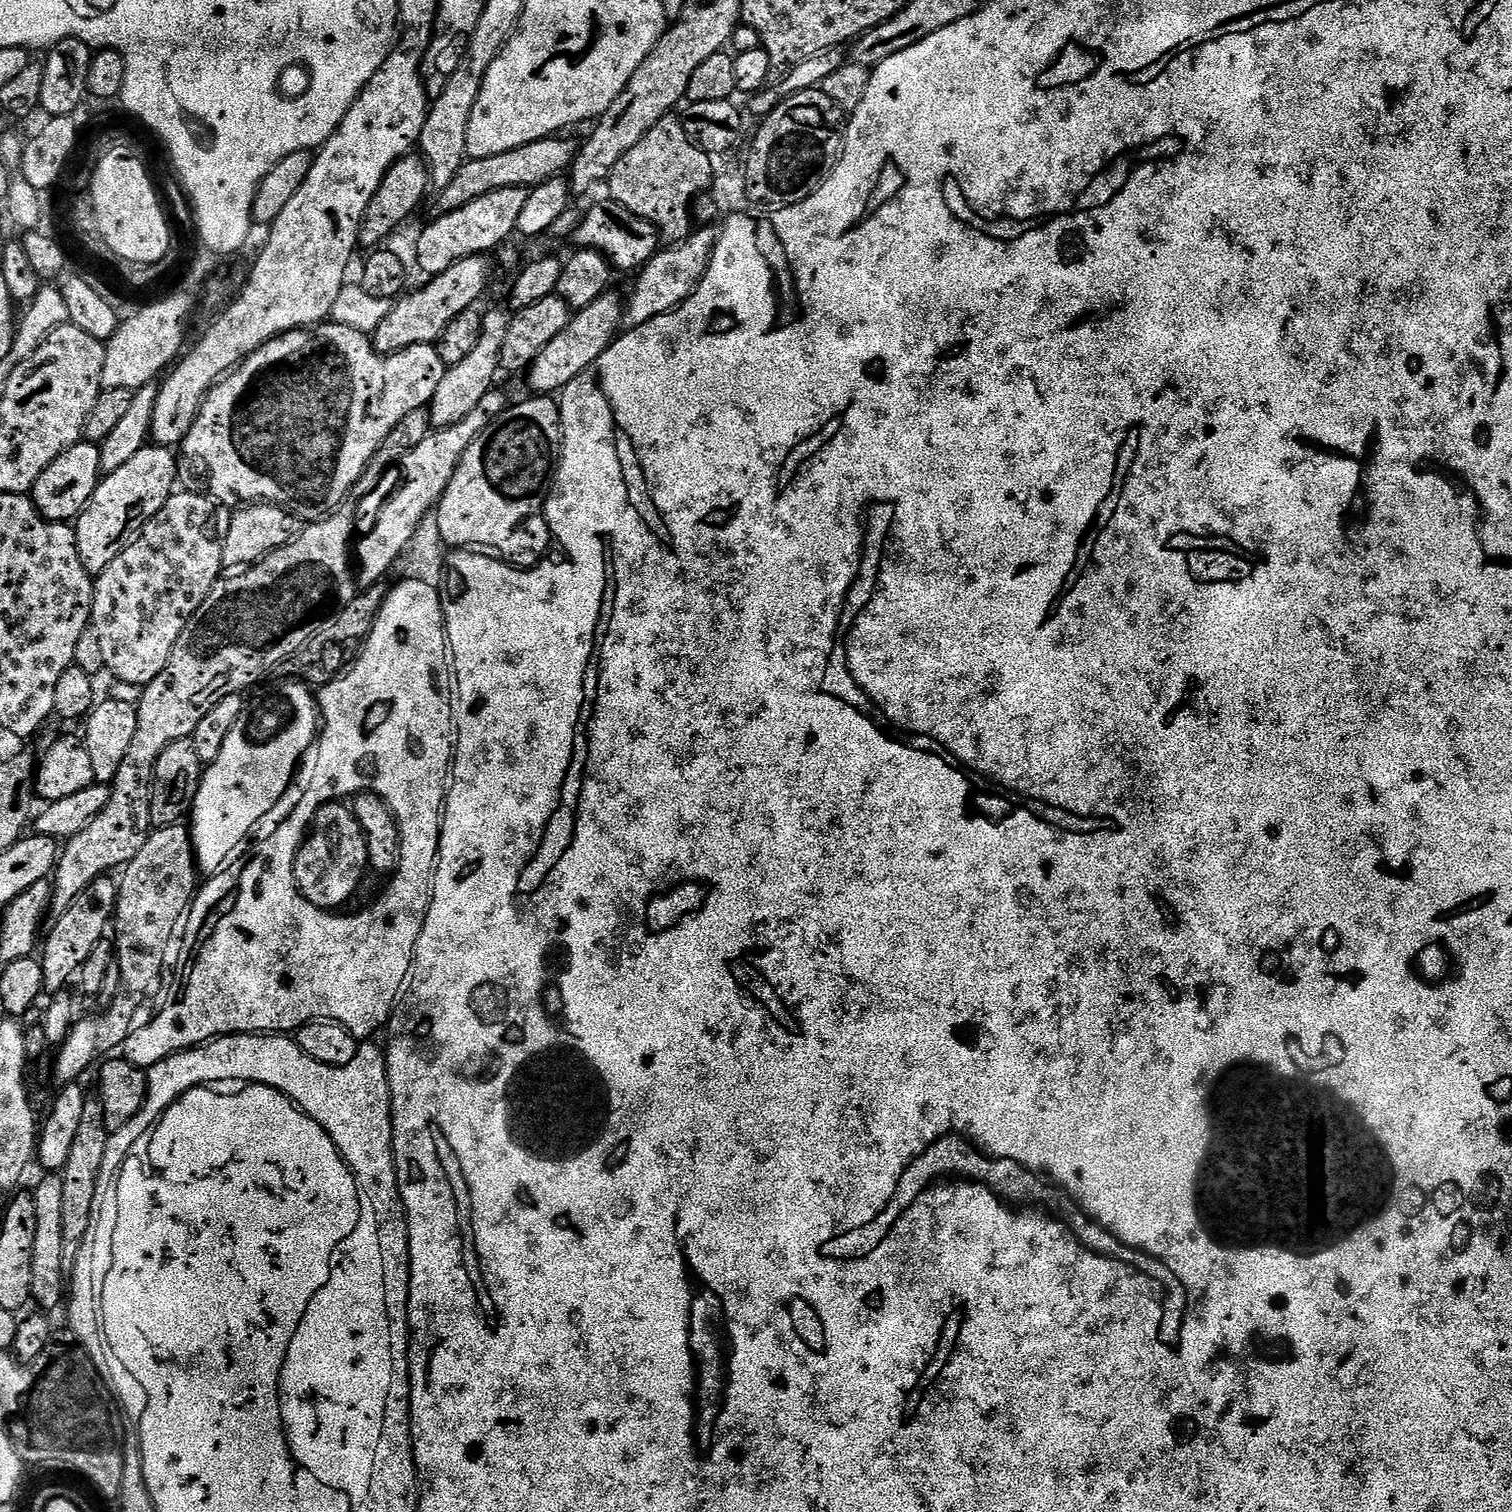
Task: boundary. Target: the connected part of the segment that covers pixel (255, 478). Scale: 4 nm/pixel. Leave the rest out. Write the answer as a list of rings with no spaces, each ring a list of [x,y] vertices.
[[[335,322],[313,324],[307,328],[295,328],[275,336],[270,342],[266,342],[254,354],[250,354],[240,367],[229,372],[224,379],[219,380],[208,392],[208,397],[202,402],[202,406],[196,415],[194,426],[190,426],[190,434],[186,434],[182,445],[182,468],[188,471],[188,476],[193,480],[199,491],[221,501],[233,502],[275,502],[286,506],[288,511],[311,522],[319,520],[335,512],[341,504],[351,497],[352,488],[362,478],[370,458],[386,442],[390,430],[410,414],[410,410],[428,408],[434,398],[434,390],[438,390],[438,382],[442,382],[445,365],[438,354],[438,350],[431,344],[412,344],[409,348],[401,348],[399,352],[381,354],[376,351],[371,339],[358,329]]]

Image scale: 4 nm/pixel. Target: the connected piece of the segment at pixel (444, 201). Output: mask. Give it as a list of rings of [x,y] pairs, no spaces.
[[[563,135],[543,136],[538,142],[526,142],[526,146],[518,146],[514,150],[506,150],[506,154],[494,154],[490,158],[467,159],[454,174],[450,186],[439,189],[436,200],[436,216],[445,216],[454,210],[462,210],[462,206],[470,206],[478,198],[486,194],[494,194],[494,190],[507,188],[527,188],[546,182],[555,176],[564,176],[571,169],[572,160],[576,157],[577,141],[563,140]]]

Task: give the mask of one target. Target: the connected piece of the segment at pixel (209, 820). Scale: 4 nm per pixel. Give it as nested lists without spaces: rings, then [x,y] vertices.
[[[300,712],[300,716],[292,716],[288,732],[284,732],[284,736],[276,740],[276,744],[268,744],[268,748],[252,748],[247,727],[238,726],[230,730],[226,743],[222,745],[222,754],[218,754],[215,762],[205,767],[204,776],[200,779],[200,789],[190,813],[192,849],[196,851],[196,867],[201,873],[215,874],[233,859],[232,854],[240,844],[243,845],[247,841],[252,824],[259,820],[268,808],[271,808],[272,802],[283,791],[296,756],[304,751],[309,737],[316,734],[317,732],[312,728],[312,716],[308,716],[308,712]]]

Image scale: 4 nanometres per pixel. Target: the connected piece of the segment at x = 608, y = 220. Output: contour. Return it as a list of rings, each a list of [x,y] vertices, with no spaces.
[[[603,198],[592,209],[585,211],[580,217],[580,225],[574,233],[576,248],[594,248],[603,252],[613,269],[635,273],[647,264],[651,256],[658,251],[658,231],[656,225],[649,220],[636,216],[626,206],[622,206],[611,198]]]

